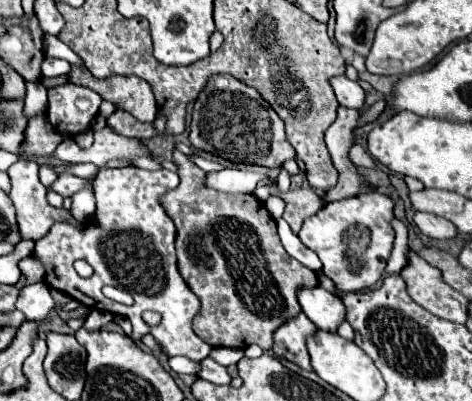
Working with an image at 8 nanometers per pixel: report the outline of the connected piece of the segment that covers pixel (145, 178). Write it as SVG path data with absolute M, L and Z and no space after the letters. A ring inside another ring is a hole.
M126 166L126 168L118 168L118 170L100 170L94 176L94 196L102 198L102 206L100 204L96 206L92 222L88 222L84 226L76 226L70 222L56 222L50 228L48 236L44 236L42 240L36 242L34 256L44 264L44 268L46 268L44 282L50 288L56 288L56 290L72 296L74 300L78 300L80 304L84 304L92 310L96 308L100 312L104 310L104 312L128 316L132 322L132 328L134 328L132 340L140 340L144 334L150 332L168 358L186 356L190 360L204 360L212 348L206 342L202 342L192 330L192 318L198 314L200 304L198 304L198 298L194 296L194 292L190 292L190 288L178 274L176 250L174 250L176 230L174 230L172 220L168 218L168 214L164 212L164 208L158 202L158 198L162 194L166 194L168 190L172 190L176 186L178 186L178 174L172 170L142 170L136 166ZM76 258L84 258L94 268L94 274L90 278L80 278L76 274L76 270L72 268ZM102 284L112 284L116 288L128 290L134 298L134 306L120 306L114 300L108 300L102 294ZM144 310L160 312L160 316L162 316L160 326L156 326L156 328L146 326L142 320Z

